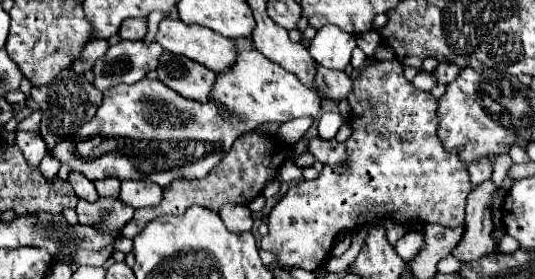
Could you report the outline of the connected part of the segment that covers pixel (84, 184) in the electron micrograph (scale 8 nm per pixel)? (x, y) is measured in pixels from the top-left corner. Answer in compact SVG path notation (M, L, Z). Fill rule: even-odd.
M71 173L71 175L69 175L69 183L73 185L77 197L81 197L81 199L85 199L85 201L89 201L89 203L99 199L95 185L93 185L83 173Z

